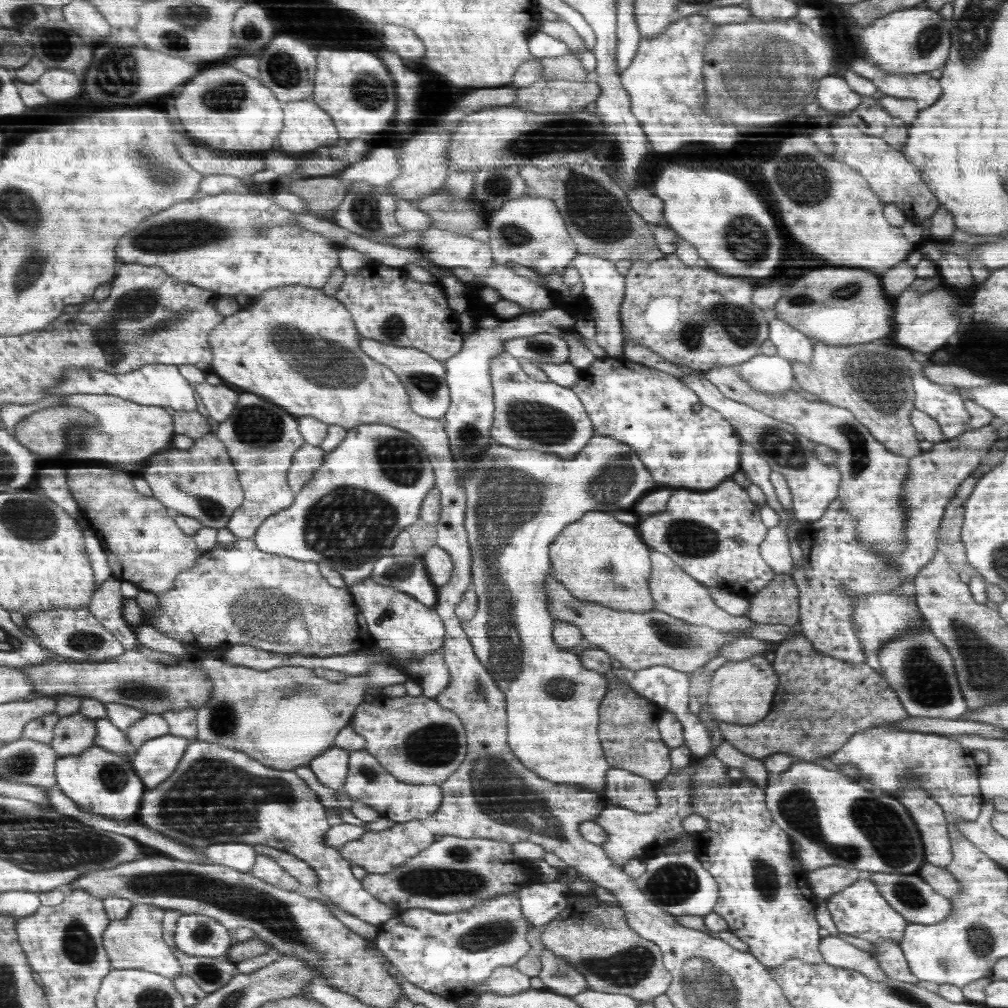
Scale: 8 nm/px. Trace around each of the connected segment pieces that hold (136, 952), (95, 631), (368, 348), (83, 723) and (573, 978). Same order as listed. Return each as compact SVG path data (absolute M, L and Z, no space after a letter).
M138 903L128 918L112 921L104 935L105 946L111 954L112 966L116 970L149 970L173 979L184 974L183 964L180 962L175 948L167 941L164 934L166 917L167 909L156 905Z
M90 606L80 607L78 609L58 608L48 611L42 611L40 613L32 613L32 615L26 616L28 620L29 632L38 640L42 642L44 646L48 648L48 652L52 654L58 654L60 659L74 660L80 662L104 662L118 660L127 653L127 647L120 641L118 637L104 623L100 621L100 617L96 617Z
M361 338L362 349L371 355L376 362L388 366L398 376L399 380L407 389L410 396L411 408L415 414L424 418L441 419L447 415L451 404L449 398L449 386L447 385L447 365L445 361L432 358L431 354L425 353L412 347L388 345L377 342L375 339Z
M80 712L61 717L60 724L56 728L55 742L51 746L55 747L61 757L79 756L97 746L96 736L98 736L98 723Z
M550 949L540 950L539 957L542 969L538 977L543 982L545 990L568 997L575 997L576 994L588 990L590 984L572 963L564 961L564 958L554 954Z

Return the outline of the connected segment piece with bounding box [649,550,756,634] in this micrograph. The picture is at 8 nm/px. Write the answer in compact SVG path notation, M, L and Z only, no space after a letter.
M651 550L651 566L649 587L655 598L655 609L658 611L672 615L672 618L680 619L680 622L688 622L692 626L710 626L716 631L723 631L724 634L744 632L755 626L756 623L748 617L728 614L715 602L707 587L692 578L692 575L684 571L669 555Z

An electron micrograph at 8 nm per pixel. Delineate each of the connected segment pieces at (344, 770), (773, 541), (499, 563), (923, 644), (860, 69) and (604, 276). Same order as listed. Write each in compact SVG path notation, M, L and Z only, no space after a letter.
M332 746L309 765L318 781L338 795L343 794L343 786L350 773L350 752Z
M779 525L769 527L760 544L760 555L775 573L791 573L793 570L789 538L786 530Z
M595 434L588 441L586 448L572 457L571 460L538 451L518 450L498 444L493 439L492 444L488 445L488 449L484 453L480 453L478 462L474 461L472 471L468 471L468 475L464 477L464 482L462 482L467 491L466 527L468 542L470 542L471 554L474 556L472 589L478 599L475 615L468 620L463 620L462 625L466 629L468 638L474 645L476 658L479 658L479 661L487 667L492 678L503 690L506 699L507 732L509 738L512 738L512 740L508 740L508 744L511 747L512 753L516 754L516 758L524 766L532 766L532 770L536 770L536 774L544 774L541 777L544 779L548 778L549 782L560 785L574 785L580 789L604 793L604 789L606 789L606 777L609 773L608 768L610 768L606 756L602 754L603 748L600 748L600 742L598 742L599 708L600 702L603 701L603 698L608 692L608 678L606 674L584 668L582 662L580 662L580 656L574 650L564 650L563 647L560 647L555 642L554 628L556 622L548 607L548 596L544 594L544 581L547 580L547 576L551 570L550 547L554 544L555 538L559 536L564 528L567 528L571 522L582 518L584 514L590 513L591 511L611 513L614 510L624 510L624 508L632 506L634 502L638 502L654 486L654 480L652 478L652 474L648 474L647 467L644 466L643 460L639 458L639 455L636 454L636 450L632 446L620 442L619 439L610 438L608 435Z
M928 623L904 635L892 637L878 649L882 675L899 696L907 713L926 718L960 719L970 708L963 698L962 687L955 671L955 658L944 643L930 631Z
M861 57L851 60L849 68L859 76L872 80L878 88L878 96L914 100L921 108L928 108L942 94L938 79L933 78L930 73L886 75L876 64Z
M578 254L575 261L571 263L580 275L580 282L584 285L582 296L590 305L592 317L595 320L596 344L606 350L606 356L623 356L623 333L621 326L621 305L625 298L625 278L618 272L615 264L592 254Z

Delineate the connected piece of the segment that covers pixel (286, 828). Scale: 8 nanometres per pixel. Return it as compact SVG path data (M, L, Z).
M194 739L188 750L187 757L180 764L179 770L163 785L156 789L148 789L144 795L143 809L137 817L146 826L176 838L192 848L207 849L216 843L244 842L249 845L265 844L278 850L292 854L306 864L312 866L318 878L317 890L322 893L328 902L332 900L334 906L342 912L351 913L366 922L383 925L398 915L393 907L371 895L355 878L354 870L343 855L338 854L338 849L328 848L324 844L326 832L330 830L328 816L324 806L318 802L314 790L307 786L294 770L277 770L268 768L264 763L254 760L244 752L233 748L212 745Z

